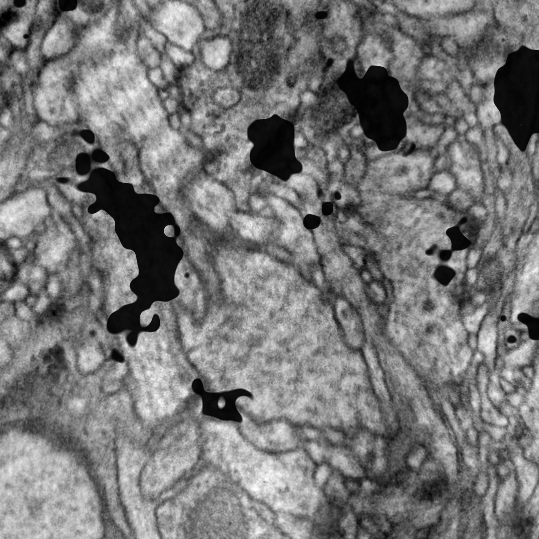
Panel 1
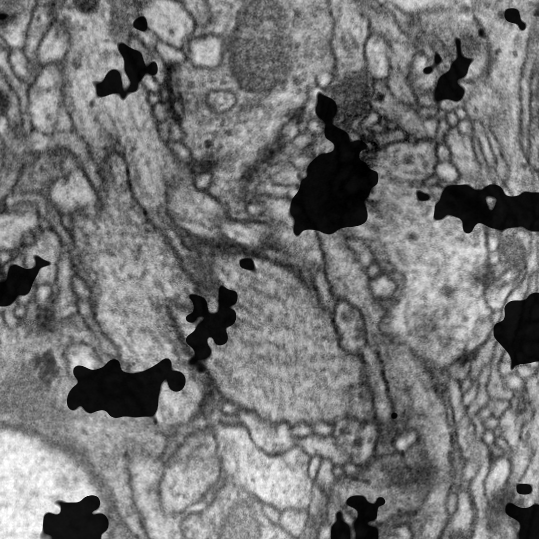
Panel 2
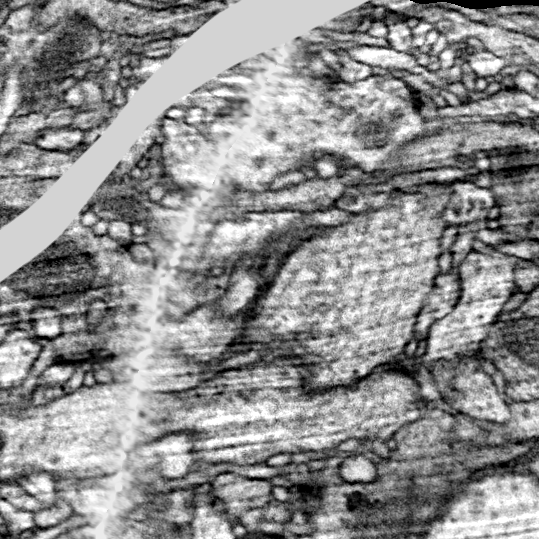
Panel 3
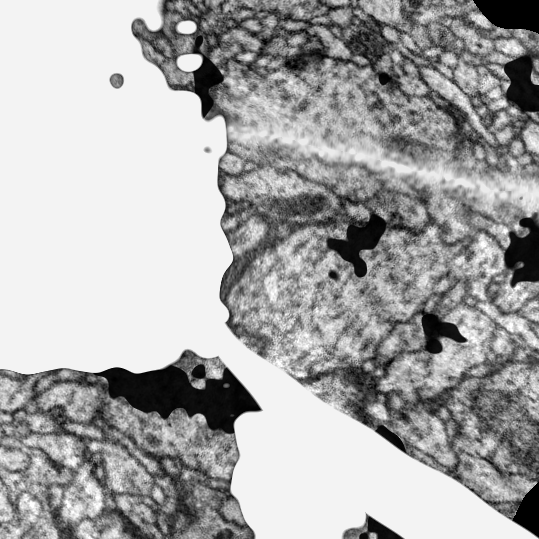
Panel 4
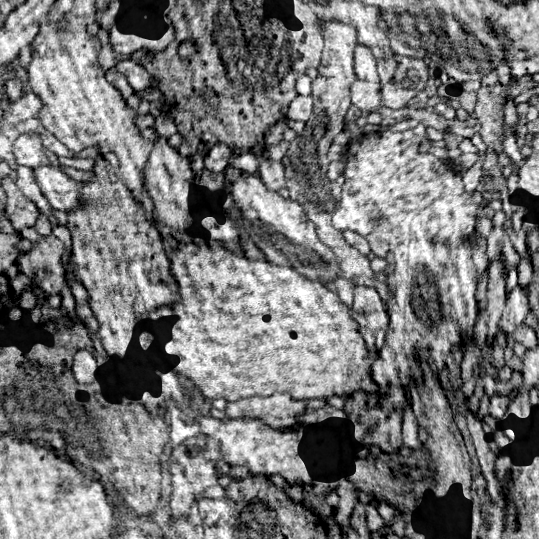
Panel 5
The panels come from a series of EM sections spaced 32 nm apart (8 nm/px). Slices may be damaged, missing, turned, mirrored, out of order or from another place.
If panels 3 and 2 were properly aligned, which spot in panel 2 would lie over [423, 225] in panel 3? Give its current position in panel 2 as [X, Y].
[328, 398]

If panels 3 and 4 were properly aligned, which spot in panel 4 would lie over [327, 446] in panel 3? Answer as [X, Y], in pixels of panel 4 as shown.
[222, 475]

